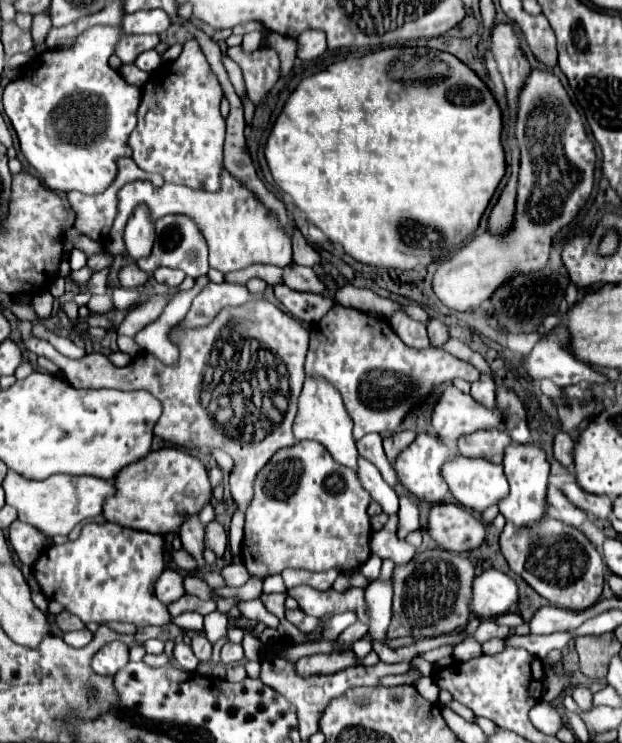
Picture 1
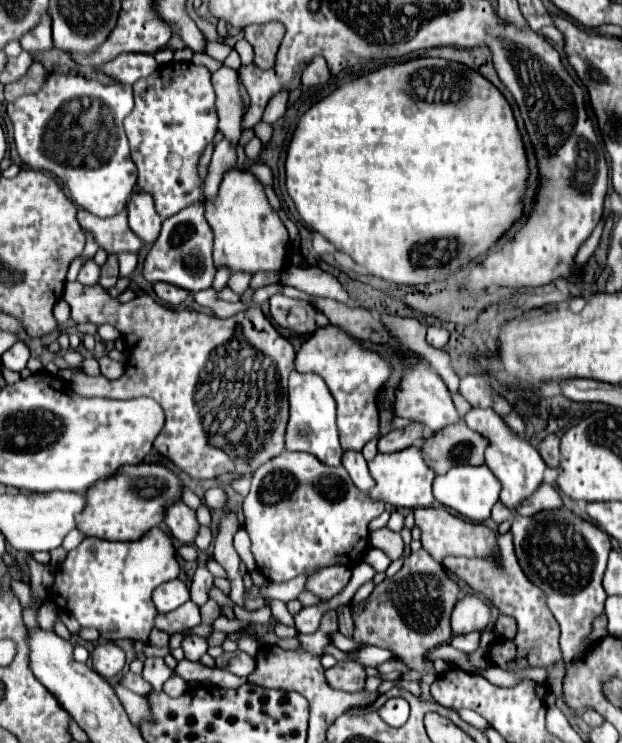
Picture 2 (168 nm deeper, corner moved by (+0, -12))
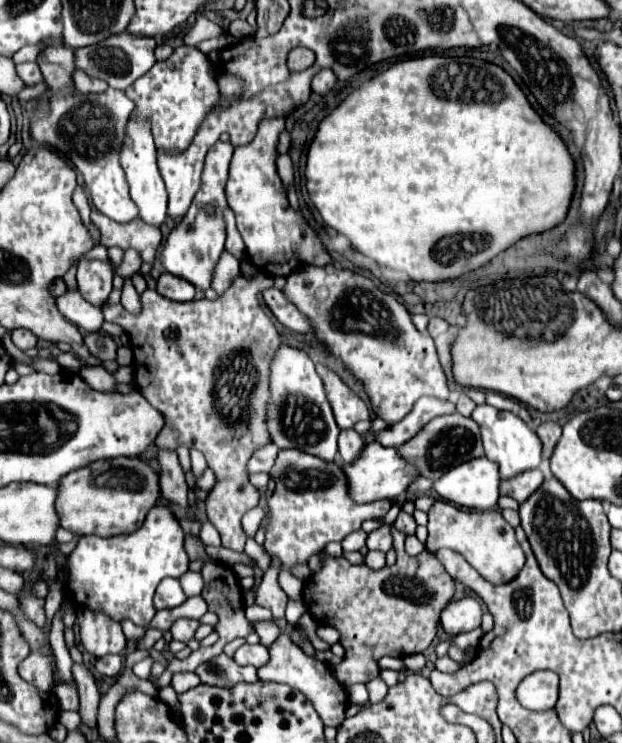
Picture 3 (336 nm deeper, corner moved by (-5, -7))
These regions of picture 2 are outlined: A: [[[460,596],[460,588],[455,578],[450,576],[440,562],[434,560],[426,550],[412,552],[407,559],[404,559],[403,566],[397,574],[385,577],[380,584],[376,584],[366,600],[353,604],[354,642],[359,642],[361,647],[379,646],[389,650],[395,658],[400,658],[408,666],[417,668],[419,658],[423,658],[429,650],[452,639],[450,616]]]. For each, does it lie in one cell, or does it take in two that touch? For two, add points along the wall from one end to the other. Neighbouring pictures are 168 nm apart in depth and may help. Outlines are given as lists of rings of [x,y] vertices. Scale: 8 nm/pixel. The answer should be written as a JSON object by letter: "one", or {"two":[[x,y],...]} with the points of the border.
{"A":"one"}

